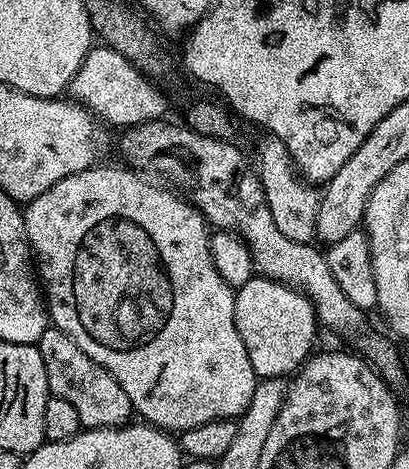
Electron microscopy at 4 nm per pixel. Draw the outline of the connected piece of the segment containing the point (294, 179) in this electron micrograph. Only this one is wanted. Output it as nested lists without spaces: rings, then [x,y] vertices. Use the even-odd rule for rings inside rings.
[[[272,135],[263,138],[265,139],[260,143],[257,153],[259,161],[257,174],[262,181],[262,189],[266,195],[266,203],[269,205],[273,221],[276,222],[277,229],[289,240],[298,243],[311,243],[316,238],[320,192],[300,177],[284,142]]]

